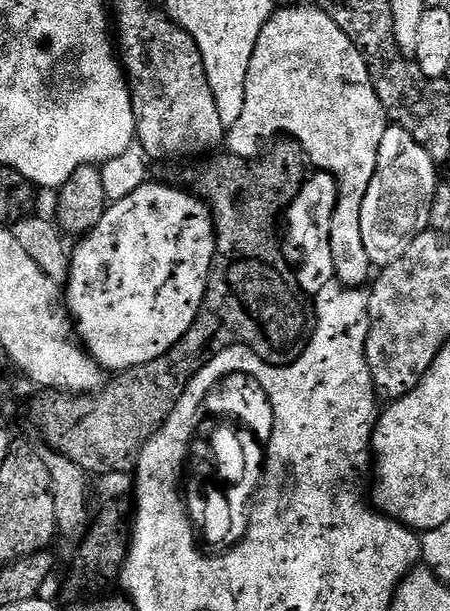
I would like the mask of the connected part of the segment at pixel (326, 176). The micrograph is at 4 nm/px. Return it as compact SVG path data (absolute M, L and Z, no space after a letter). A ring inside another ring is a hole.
M316 171L300 186L296 196L286 206L288 226L282 229L284 257L296 271L298 287L309 295L315 295L336 280L334 251L330 249L330 223L334 219L334 207L338 203L338 187L331 173Z

